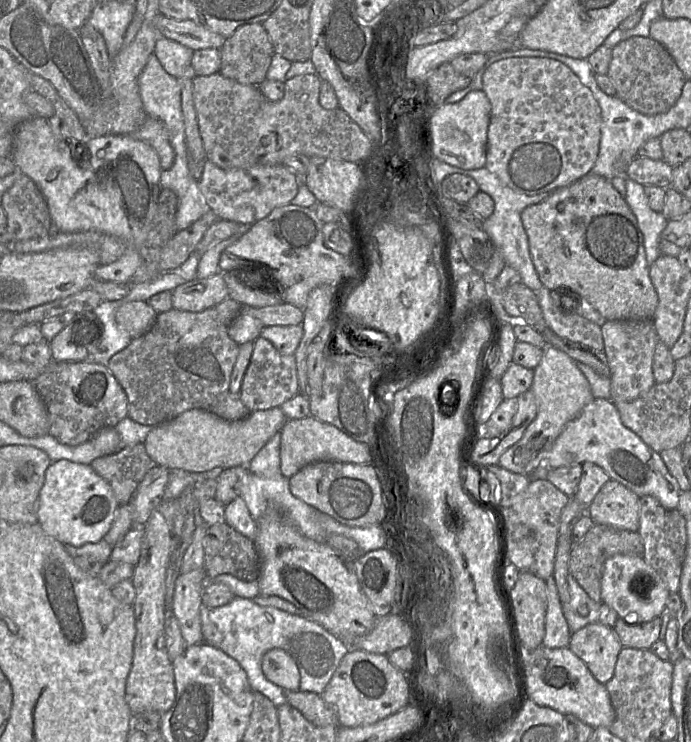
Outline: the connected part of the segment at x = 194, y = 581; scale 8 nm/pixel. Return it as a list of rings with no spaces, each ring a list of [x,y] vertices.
[[[204,569],[180,573],[175,581],[171,610],[177,618],[186,646],[204,642],[200,607],[206,582]]]

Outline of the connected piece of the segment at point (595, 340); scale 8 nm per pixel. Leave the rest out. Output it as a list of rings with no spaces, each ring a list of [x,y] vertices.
[[[542,287],[537,295],[546,325],[559,337],[577,342],[595,351],[604,351],[601,327],[577,314],[564,314],[554,303],[550,290]]]

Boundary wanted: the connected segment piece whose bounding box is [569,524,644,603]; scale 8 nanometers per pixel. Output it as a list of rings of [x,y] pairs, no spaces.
[[[595,524],[579,542],[575,542],[572,546],[569,558],[569,573],[589,597],[597,603],[603,603],[601,598],[601,578],[604,563],[611,556],[618,554],[643,557],[644,545],[637,531],[630,532],[608,525]]]

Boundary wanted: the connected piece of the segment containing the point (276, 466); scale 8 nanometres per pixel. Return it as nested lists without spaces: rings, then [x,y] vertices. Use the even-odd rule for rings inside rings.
[[[281,431],[277,432],[245,467],[259,477],[283,478],[280,468],[280,446]]]

